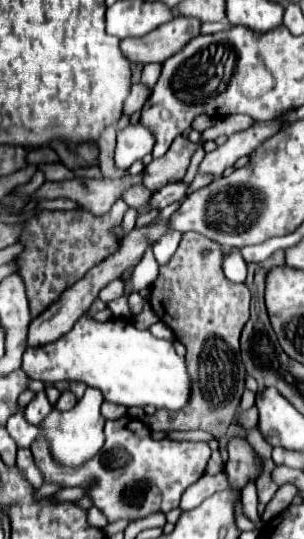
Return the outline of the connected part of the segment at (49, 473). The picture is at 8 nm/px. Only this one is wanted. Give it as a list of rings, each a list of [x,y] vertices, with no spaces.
[[[125,415],[121,419],[111,419],[105,423],[103,449],[95,457],[85,461],[79,469],[69,469],[57,463],[51,457],[49,441],[45,439],[33,441],[31,453],[45,481],[63,483],[65,487],[75,485],[87,487],[93,481],[93,487],[89,487],[87,495],[95,501],[95,507],[99,507],[107,515],[109,523],[113,523],[119,519],[135,521],[155,511],[167,513],[179,507],[185,489],[195,481],[199,481],[199,477],[203,475],[205,463],[211,457],[211,447],[203,441],[173,441],[173,439],[155,441],[143,421],[129,419],[129,415]]]

